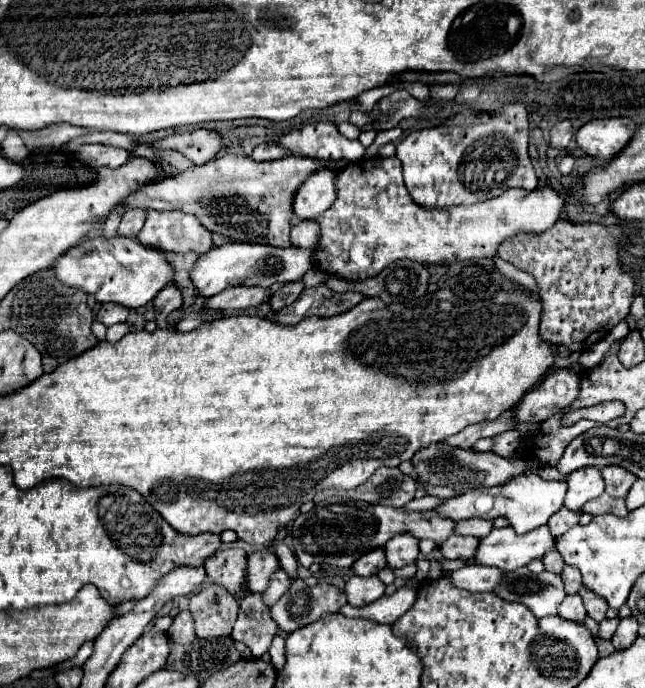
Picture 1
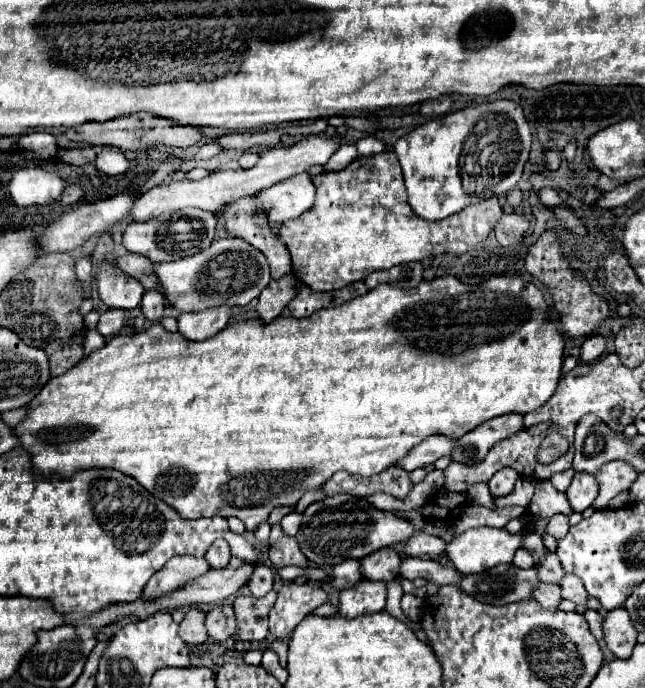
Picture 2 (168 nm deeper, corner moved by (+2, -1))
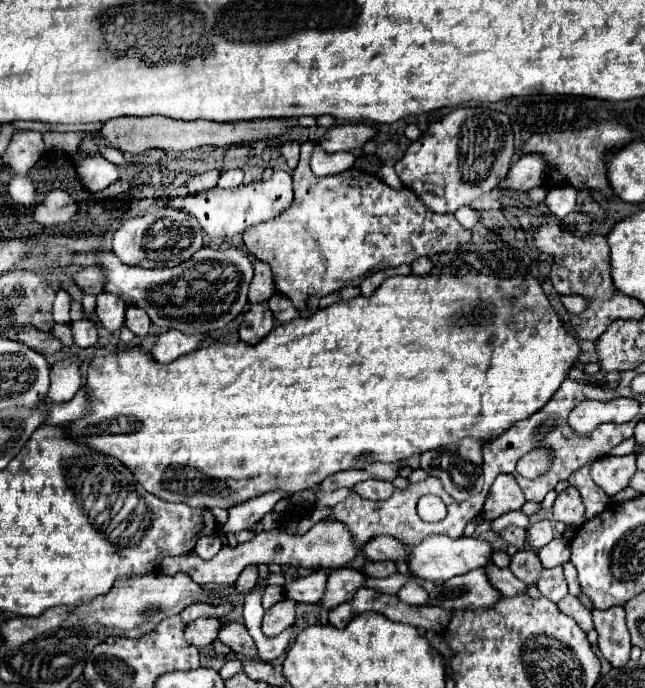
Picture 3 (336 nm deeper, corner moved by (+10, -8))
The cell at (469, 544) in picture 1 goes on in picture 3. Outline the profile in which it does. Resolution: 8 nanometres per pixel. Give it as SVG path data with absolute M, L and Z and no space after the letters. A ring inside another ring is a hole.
M380 535L376 539L370 539L364 545L364 555L370 561L394 561L394 559L406 561L408 549L400 541L396 541L392 537L386 537L386 535Z

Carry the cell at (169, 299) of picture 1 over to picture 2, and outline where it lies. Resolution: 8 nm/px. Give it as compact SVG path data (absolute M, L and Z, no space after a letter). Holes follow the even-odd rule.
M150 290L150 292L146 292L146 294L144 294L140 308L142 308L142 312L144 312L144 316L146 316L148 320L156 322L156 320L160 320L160 318L162 318L162 314L164 314L164 310L166 310L164 296L162 296L160 292Z

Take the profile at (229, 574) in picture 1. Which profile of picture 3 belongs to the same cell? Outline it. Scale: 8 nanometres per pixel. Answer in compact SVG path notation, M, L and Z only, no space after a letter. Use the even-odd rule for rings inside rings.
M210 535L210 537L200 537L200 539L196 541L194 553L200 555L202 559L212 559L220 549L222 549L220 537L218 537L218 535Z

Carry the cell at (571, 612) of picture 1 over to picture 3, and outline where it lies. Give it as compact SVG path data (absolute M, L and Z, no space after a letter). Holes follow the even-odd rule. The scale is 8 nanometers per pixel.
M488 563L488 567L484 571L488 575L488 581L502 595L520 595L520 593L526 591L526 585L520 579L516 579L510 569L502 569L502 567L496 567L494 563Z

